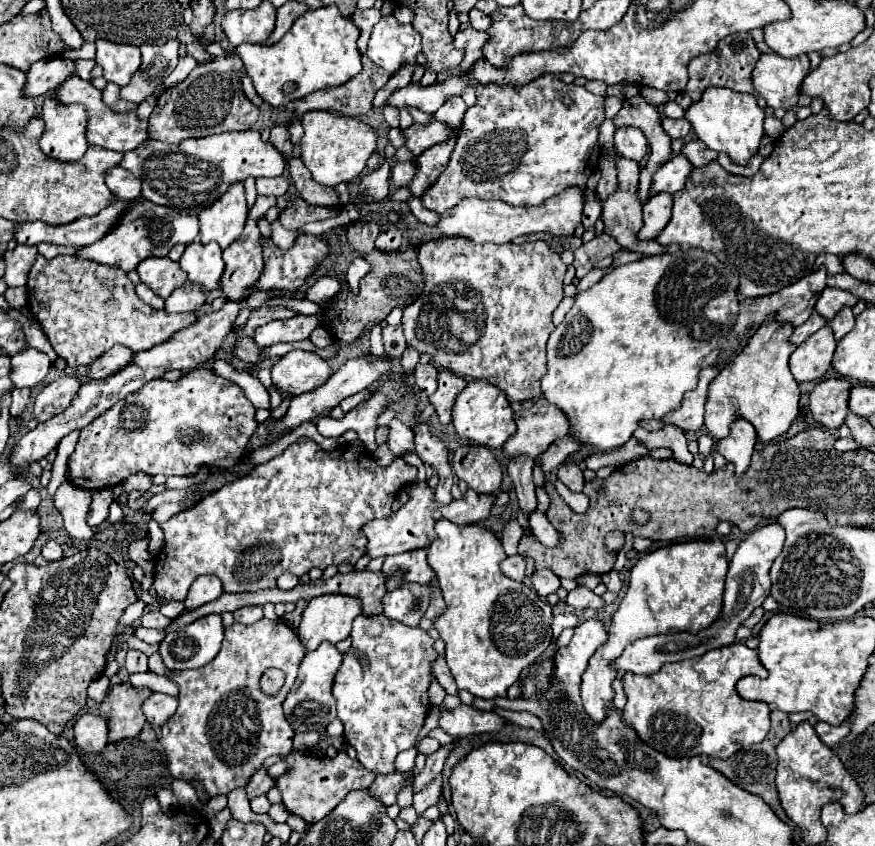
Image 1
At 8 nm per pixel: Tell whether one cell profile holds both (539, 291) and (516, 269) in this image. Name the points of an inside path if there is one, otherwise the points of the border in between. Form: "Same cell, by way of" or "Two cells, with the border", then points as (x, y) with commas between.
Same cell, by way of (517, 278)

